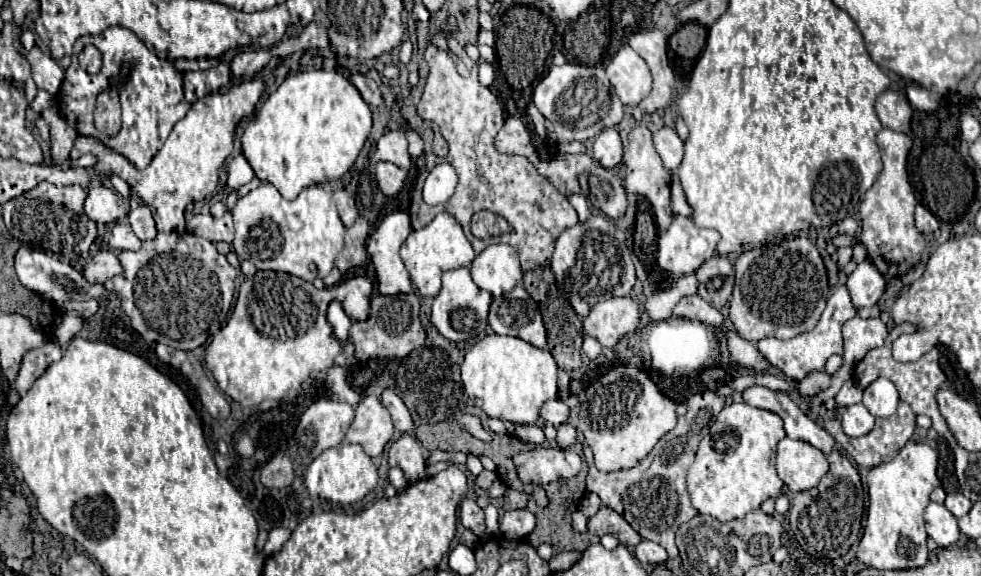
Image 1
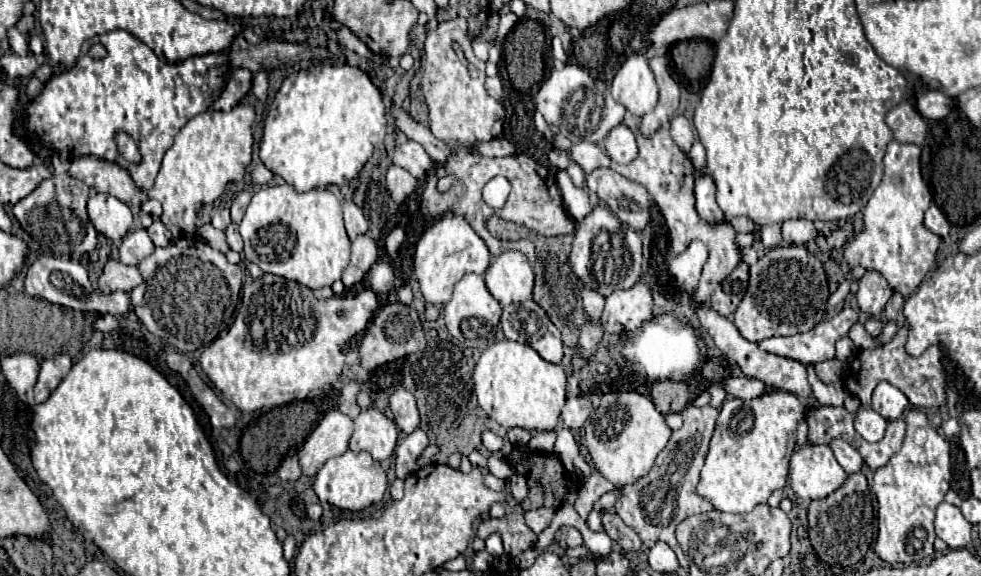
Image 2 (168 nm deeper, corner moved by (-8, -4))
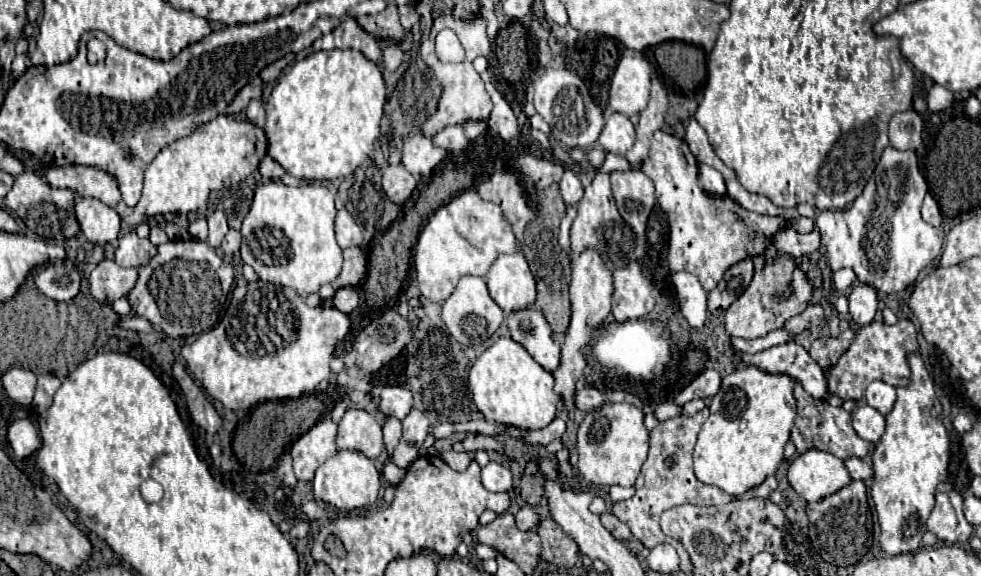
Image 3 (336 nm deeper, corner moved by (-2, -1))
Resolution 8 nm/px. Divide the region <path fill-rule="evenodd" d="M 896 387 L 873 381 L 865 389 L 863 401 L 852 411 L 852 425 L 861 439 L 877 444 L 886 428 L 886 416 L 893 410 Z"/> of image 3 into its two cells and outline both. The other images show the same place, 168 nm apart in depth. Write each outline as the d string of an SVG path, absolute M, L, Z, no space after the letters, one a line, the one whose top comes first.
M873 381L865 389L863 403L879 411L881 415L887 416L896 400L896 387L884 383L884 381Z
M863 402L852 411L852 425L861 439L877 444L886 428L886 416Z

